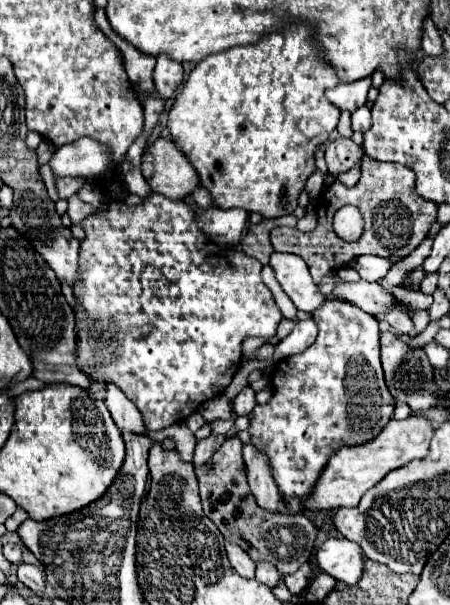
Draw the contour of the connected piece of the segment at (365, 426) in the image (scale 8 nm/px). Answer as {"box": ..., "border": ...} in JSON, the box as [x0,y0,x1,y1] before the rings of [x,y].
{"box":[249,298,395,514],"border":[[[329,298],[319,310],[313,312],[313,320],[319,326],[317,340],[305,352],[293,354],[275,364],[271,370],[273,396],[265,406],[257,404],[249,414],[251,444],[269,458],[271,474],[291,514],[307,514],[307,510],[303,510],[303,500],[291,498],[307,498],[305,494],[311,494],[315,478],[319,478],[331,454],[343,446],[359,446],[375,438],[391,420],[395,408],[395,400],[391,400],[391,392],[385,386],[379,360],[379,324],[375,316],[351,306],[349,302]]]}

